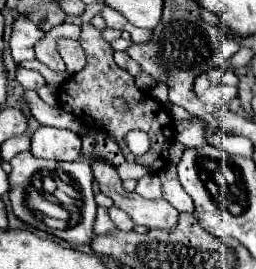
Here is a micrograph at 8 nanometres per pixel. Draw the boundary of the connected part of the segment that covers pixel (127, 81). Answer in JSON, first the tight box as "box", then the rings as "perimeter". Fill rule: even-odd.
{"box":[57,24,173,172],"perimeter":[[[83,24],[81,26],[81,38],[79,38],[79,44],[81,48],[87,52],[87,68],[81,70],[79,74],[73,74],[71,78],[67,78],[61,86],[59,86],[59,92],[57,92],[57,100],[59,100],[59,108],[77,116],[82,123],[86,122],[92,125],[94,124],[105,131],[109,132],[123,156],[127,158],[127,162],[135,162],[137,156],[133,156],[125,144],[125,134],[129,130],[143,130],[149,134],[151,138],[151,150],[149,150],[149,170],[151,172],[159,172],[165,168],[167,164],[167,150],[169,150],[169,144],[173,140],[173,120],[169,116],[169,112],[147,92],[139,90],[133,82],[133,78],[115,64],[113,60],[113,48],[109,46],[109,42],[103,40],[101,36],[101,30],[97,30],[93,24]],[[115,98],[121,98],[127,102],[127,110],[117,110],[113,106],[113,100]]]}

